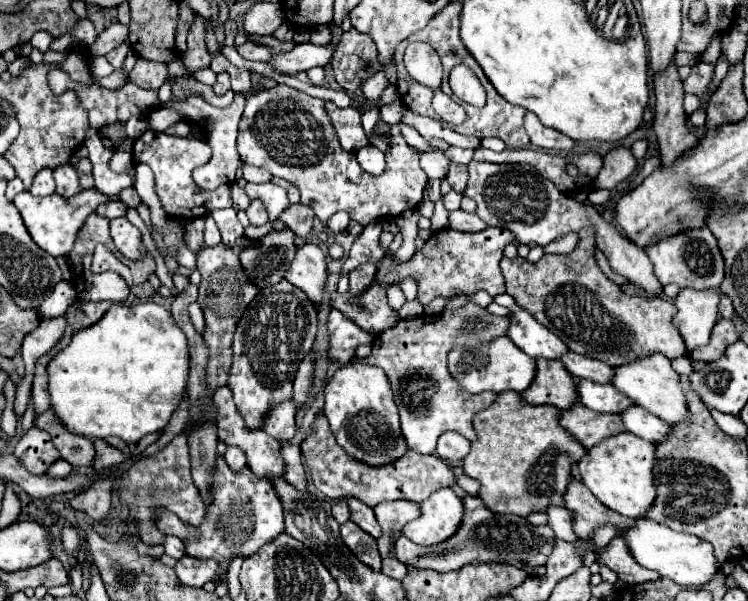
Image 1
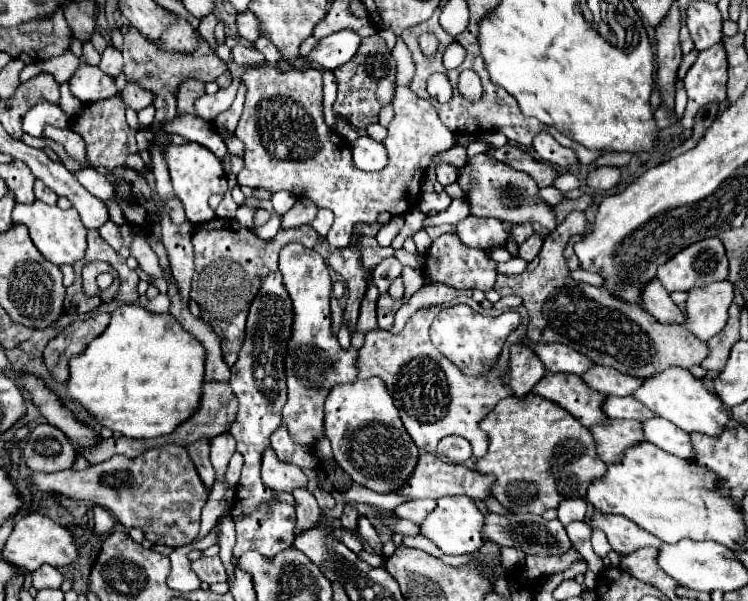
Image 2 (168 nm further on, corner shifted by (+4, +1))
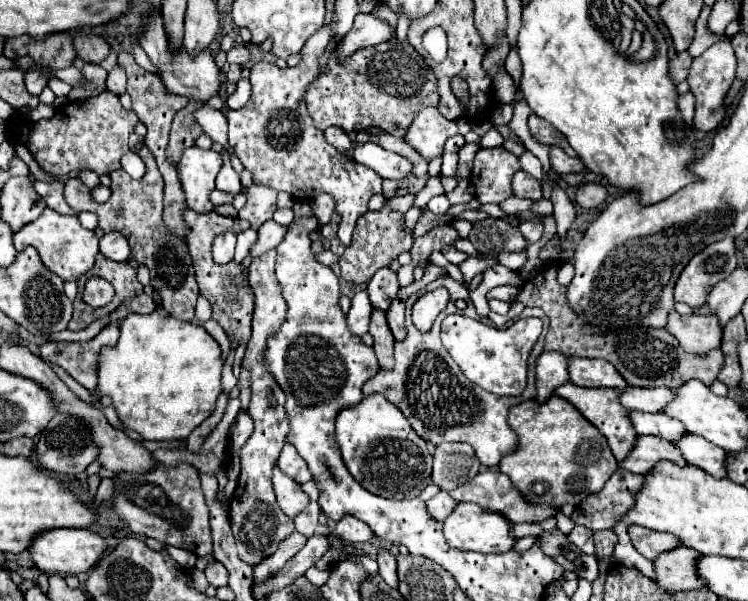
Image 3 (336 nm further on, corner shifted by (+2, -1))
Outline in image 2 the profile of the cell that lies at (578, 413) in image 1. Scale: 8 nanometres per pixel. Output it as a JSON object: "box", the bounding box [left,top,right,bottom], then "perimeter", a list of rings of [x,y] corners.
{"box":[590,420,644,464],"perimeter":[[[606,420],[590,428],[598,458],[606,464],[616,462],[622,452],[644,440],[642,426],[636,420]]]}

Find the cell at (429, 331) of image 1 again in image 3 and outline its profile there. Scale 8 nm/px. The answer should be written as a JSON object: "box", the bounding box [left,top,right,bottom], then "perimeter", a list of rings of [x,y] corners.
{"box":[364,276,550,468],"perimeter":[[[444,276],[432,284],[426,286],[426,292],[446,286],[452,294],[448,308],[440,314],[440,318],[436,320],[436,324],[432,326],[430,332],[418,332],[416,326],[412,324],[412,304],[420,298],[420,294],[412,294],[406,302],[406,330],[408,336],[402,342],[396,342],[394,346],[394,358],[396,358],[396,366],[392,372],[388,370],[380,370],[372,380],[368,380],[364,384],[364,396],[370,394],[382,394],[388,402],[392,402],[394,406],[400,408],[400,412],[408,418],[410,426],[416,430],[416,434],[430,442],[430,444],[440,444],[440,442],[468,442],[478,460],[490,468],[496,468],[502,460],[502,456],[510,454],[516,450],[518,440],[514,430],[508,424],[508,412],[514,404],[526,402],[530,398],[534,398],[536,392],[536,357],[538,358],[543,352],[545,336],[548,332],[550,320],[540,308],[525,307],[520,317],[538,317],[543,321],[543,331],[538,339],[538,344],[535,344],[529,356],[528,367],[528,386],[524,390],[522,396],[516,398],[504,398],[504,396],[494,396],[482,388],[478,388],[476,384],[472,384],[470,380],[466,380],[466,376],[462,376],[462,370],[458,368],[458,364],[450,358],[450,354],[446,352],[446,348],[440,344],[440,324],[448,314],[460,312],[465,316],[477,319],[486,323],[487,325],[494,325],[488,317],[480,317],[473,304],[468,304],[466,310],[460,311],[454,302],[458,298],[466,298],[466,288],[458,282],[454,282],[450,276]]]}

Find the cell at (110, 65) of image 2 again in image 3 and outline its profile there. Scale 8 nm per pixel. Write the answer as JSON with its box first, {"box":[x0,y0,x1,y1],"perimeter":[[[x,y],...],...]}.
{"box":[106,66,126,96],"perimeter":[[[116,66],[112,72],[108,72],[106,88],[110,92],[114,92],[116,96],[122,96],[126,92],[126,74],[124,74],[124,70],[120,66]]]}

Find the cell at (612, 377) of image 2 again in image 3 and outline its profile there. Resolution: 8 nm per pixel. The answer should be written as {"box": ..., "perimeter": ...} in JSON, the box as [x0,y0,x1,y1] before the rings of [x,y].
{"box":[620,386,674,412],"perimeter":[[[626,386],[622,390],[620,402],[626,410],[638,410],[638,412],[664,412],[666,404],[674,398],[674,392],[670,388],[636,388]]]}

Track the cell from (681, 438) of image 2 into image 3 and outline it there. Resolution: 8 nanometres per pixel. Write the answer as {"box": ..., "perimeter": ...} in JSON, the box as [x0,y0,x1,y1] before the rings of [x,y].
{"box":[676,436,728,478],"perimeter":[[[684,436],[676,442],[678,450],[686,456],[692,466],[702,468],[714,478],[726,478],[726,456],[728,452],[704,440],[702,436]]]}

